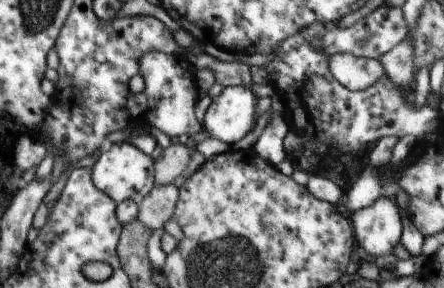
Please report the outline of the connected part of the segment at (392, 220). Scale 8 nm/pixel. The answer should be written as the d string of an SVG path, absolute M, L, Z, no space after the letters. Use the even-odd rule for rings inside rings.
M380 197L374 205L354 211L350 219L358 247L376 257L378 263L388 263L392 249L400 243L404 233L400 207L392 199Z

